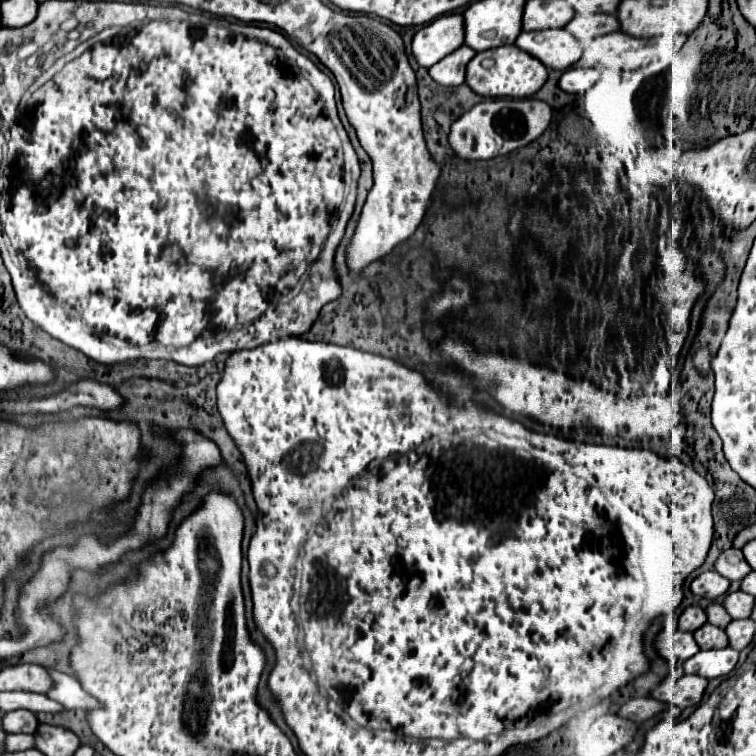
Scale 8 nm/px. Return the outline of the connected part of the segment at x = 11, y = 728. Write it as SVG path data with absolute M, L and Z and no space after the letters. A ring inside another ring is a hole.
M14 710L4 716L4 730L8 732L24 732L24 734L36 734L38 718L30 710Z

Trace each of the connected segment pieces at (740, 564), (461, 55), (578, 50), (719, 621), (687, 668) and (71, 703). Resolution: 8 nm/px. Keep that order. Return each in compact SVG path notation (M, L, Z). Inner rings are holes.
M736 548L724 550L716 562L716 572L720 572L724 578L730 578L730 580L742 580L750 570L752 568L750 564L746 564L742 550L736 550Z
M460 46L452 54L442 58L440 62L436 62L430 68L430 76L442 86L460 86L460 84L464 84L466 66L474 58L474 54L476 52L470 50L470 46Z
M540 30L522 32L516 38L516 46L538 58L546 68L566 70L582 56L582 44L568 30Z
M712 602L712 604L706 608L706 614L708 614L708 622L716 624L718 628L726 628L726 626L732 622L730 614L726 612L724 604L720 604L720 602Z
M722 648L722 650L708 650L708 652L698 652L692 656L688 662L684 662L684 672L686 674L696 674L702 678L720 678L726 676L734 670L738 664L740 652L734 648Z
M48 670L48 672L56 682L54 690L48 692L48 696L52 700L60 702L68 710L96 710L98 708L98 700L94 696L90 696L76 678L56 672L56 670Z

